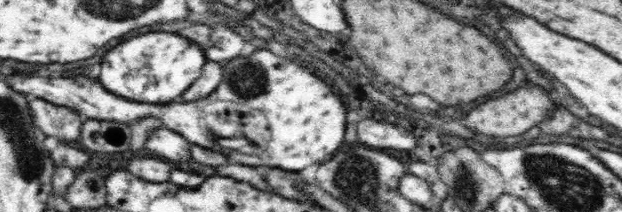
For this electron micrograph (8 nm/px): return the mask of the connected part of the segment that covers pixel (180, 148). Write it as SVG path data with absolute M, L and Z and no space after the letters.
M160 128L148 138L148 150L172 162L188 162L190 160L190 144L186 138L178 136L168 128Z

